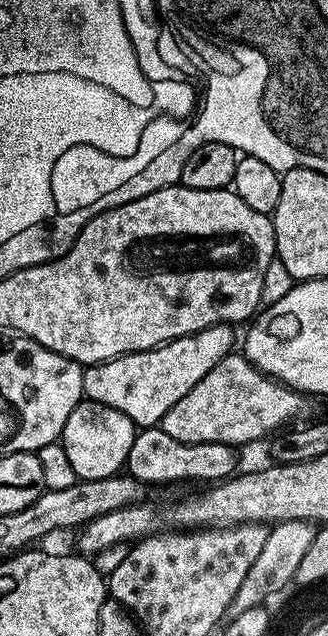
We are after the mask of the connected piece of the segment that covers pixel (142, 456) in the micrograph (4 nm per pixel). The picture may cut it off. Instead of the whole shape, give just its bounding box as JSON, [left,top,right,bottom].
[125,428,239,484]

